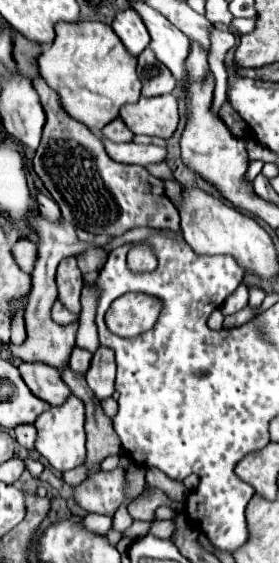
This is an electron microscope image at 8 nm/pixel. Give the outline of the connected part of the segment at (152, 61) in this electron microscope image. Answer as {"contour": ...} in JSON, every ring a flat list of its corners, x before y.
{"contour":[[150,47,138,55,138,77,142,81,144,97,158,97,174,91,174,77,170,71,154,57]]}

